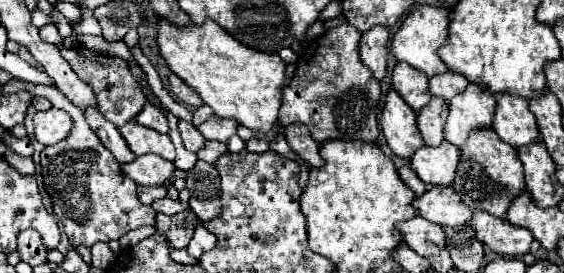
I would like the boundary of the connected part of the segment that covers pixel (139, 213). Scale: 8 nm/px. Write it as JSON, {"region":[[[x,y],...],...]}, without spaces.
{"region":[[[27,83],[27,89],[35,95],[47,97],[53,107],[63,109],[73,119],[73,129],[69,135],[59,141],[57,145],[45,147],[41,151],[41,175],[45,189],[49,197],[53,199],[55,215],[61,219],[65,233],[73,245],[87,245],[91,247],[97,241],[109,243],[111,239],[119,239],[131,229],[143,227],[143,225],[155,225],[155,211],[153,207],[145,207],[137,199],[135,183],[125,177],[119,169],[119,163],[111,155],[109,149],[103,147],[103,143],[97,139],[97,135],[89,129],[83,111],[69,103],[61,91],[47,85],[33,85]]]}

